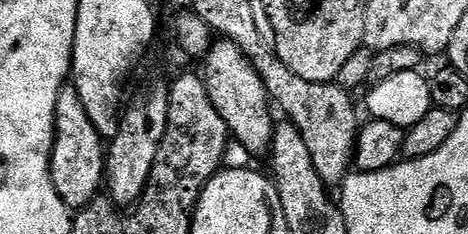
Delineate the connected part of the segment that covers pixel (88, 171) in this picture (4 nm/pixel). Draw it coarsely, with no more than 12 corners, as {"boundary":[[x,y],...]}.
{"boundary":[[60,88],[48,166],[68,210],[105,184],[105,138]]}

